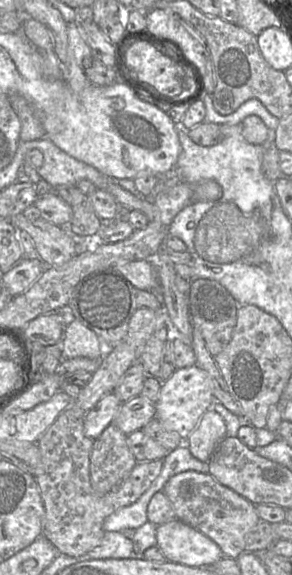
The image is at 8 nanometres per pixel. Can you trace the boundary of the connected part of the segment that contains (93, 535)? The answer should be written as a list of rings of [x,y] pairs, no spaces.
[[[65,410],[36,443],[41,464],[34,477],[45,509],[41,536],[48,539],[60,554],[76,557],[98,547],[104,536],[106,518],[136,502],[150,488],[163,467],[163,460],[138,462],[119,486],[105,495],[97,495],[90,480],[93,441],[85,434],[83,419],[69,419]]]

